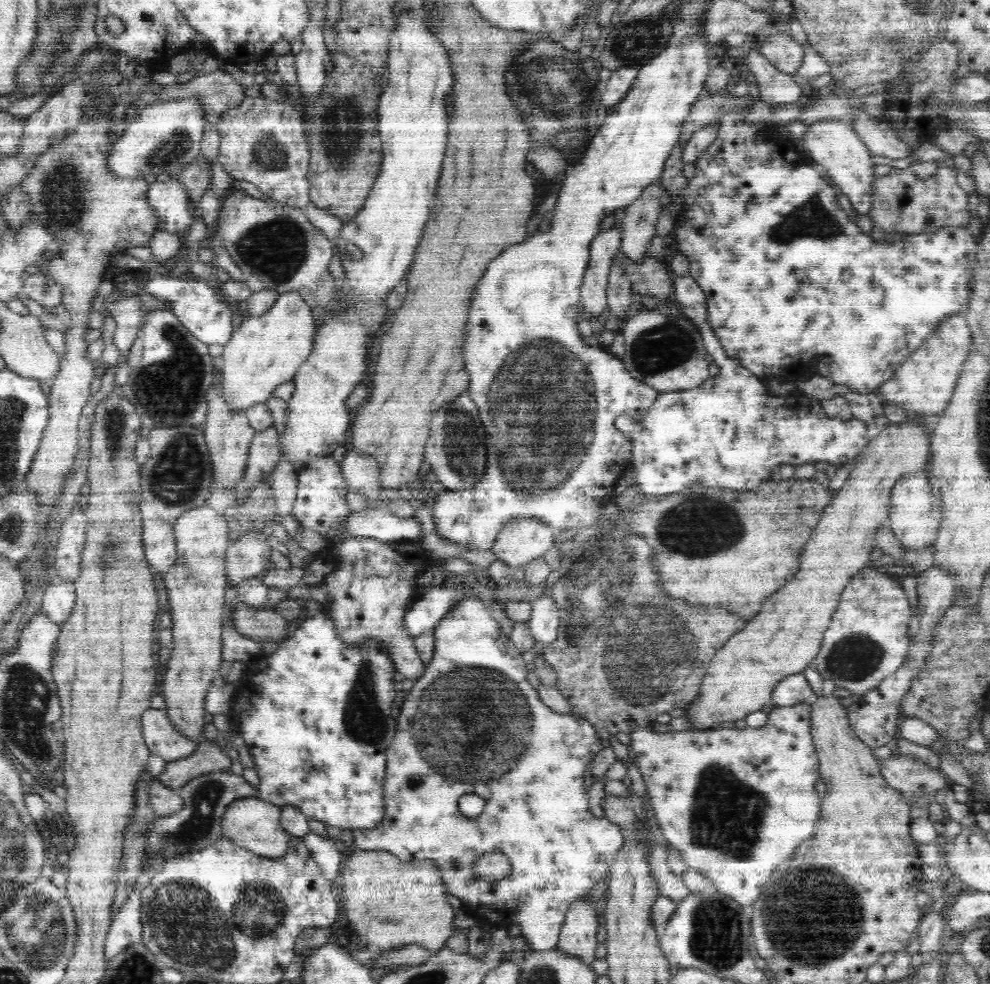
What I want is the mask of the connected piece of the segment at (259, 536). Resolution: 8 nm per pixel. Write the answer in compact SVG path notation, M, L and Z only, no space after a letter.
M268 528L262 530L245 532L227 548L226 578L235 588L244 580L260 578L268 570L266 564L271 560L276 541Z

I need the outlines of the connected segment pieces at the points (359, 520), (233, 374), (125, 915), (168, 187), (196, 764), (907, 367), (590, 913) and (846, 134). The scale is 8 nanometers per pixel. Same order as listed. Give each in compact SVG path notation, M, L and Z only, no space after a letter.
M373 507L353 512L346 527L352 536L375 537L376 540L418 539L422 532L414 515L400 518Z
M289 290L279 294L272 308L269 308L262 316L245 317L241 325L231 334L230 340L223 345L223 353L219 359L222 395L230 409L246 411L255 404L265 403L280 384L293 380L300 365L304 364L312 352L316 328L313 313L314 311L298 291Z
M134 888L112 917L103 952L108 962L128 946L142 943L141 890Z
M173 178L167 183L155 182L147 192L147 203L155 209L155 216L159 217L161 230L180 234L188 230L194 220L192 208L194 200L187 196L184 185Z
M204 739L191 755L168 762L165 771L156 779L167 787L178 789L196 776L229 770L231 766L232 760L223 750L222 741Z
M952 315L924 340L922 346L900 363L900 372L879 387L884 402L903 406L920 415L938 416L948 406L958 374L971 351L971 329L963 315Z
M580 897L570 904L558 936L556 950L580 959L584 966L592 966L596 958L594 952L599 944L596 941L596 934L598 934L596 903L588 901L586 897Z
M822 118L810 126L810 130L806 132L804 138L795 140L794 143L804 155L808 154L810 160L825 169L828 178L848 196L858 214L867 214L872 198L870 198L870 192L866 192L866 190L874 182L874 174L872 174L874 164L872 164L868 146L864 145L858 134L851 130L846 122Z

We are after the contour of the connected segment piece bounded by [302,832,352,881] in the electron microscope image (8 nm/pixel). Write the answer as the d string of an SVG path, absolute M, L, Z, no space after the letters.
M308 832L303 838L304 844L311 851L312 858L319 865L326 879L334 881L352 849L343 849L333 839Z

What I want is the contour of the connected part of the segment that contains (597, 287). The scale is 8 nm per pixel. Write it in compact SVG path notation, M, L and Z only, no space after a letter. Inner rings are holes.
M620 224L599 232L590 242L588 268L583 276L580 302L590 316L607 311L607 286L612 260L621 251Z

